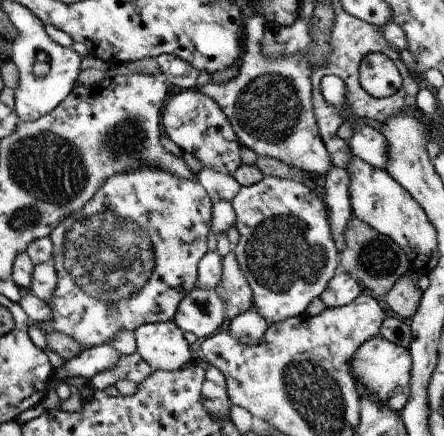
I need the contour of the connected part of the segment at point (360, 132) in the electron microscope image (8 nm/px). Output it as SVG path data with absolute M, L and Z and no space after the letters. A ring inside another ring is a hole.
M352 122L352 137L348 141L353 150L353 155L358 156L364 162L370 163L374 168L386 171L388 162L388 142L382 133L366 124L366 122Z

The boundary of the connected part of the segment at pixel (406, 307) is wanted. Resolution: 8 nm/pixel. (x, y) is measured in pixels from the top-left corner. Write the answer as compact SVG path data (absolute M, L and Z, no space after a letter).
M402 274L398 282L386 292L383 305L387 308L387 312L401 319L411 319L418 310L422 294L423 290L417 283L406 274Z

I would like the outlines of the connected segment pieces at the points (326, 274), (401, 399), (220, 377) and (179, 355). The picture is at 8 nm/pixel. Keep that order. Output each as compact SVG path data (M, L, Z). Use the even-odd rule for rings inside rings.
M264 176L258 184L241 186L240 192L231 200L235 210L235 227L239 239L234 248L242 274L249 279L253 289L253 308L270 325L288 321L292 316L302 316L310 300L321 296L322 290L336 272L336 239L328 220L328 208L322 204L320 196L314 194L304 183L290 179Z
M382 335L374 336L366 341L350 362L353 373L356 375L357 386L368 390L372 396L378 398L386 406L400 412L410 398L410 374L412 374L412 358L408 348L398 346L386 340Z
M209 365L206 370L206 380L203 394L203 402L214 418L228 420L232 399L229 397L228 380L218 367Z
M148 322L134 331L137 352L153 371L175 371L188 364L192 352L184 332L168 322Z

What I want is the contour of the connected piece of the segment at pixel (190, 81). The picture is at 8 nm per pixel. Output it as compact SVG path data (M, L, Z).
M168 53L157 56L157 61L161 72L169 78L174 90L196 88L196 78L200 72L190 62Z

